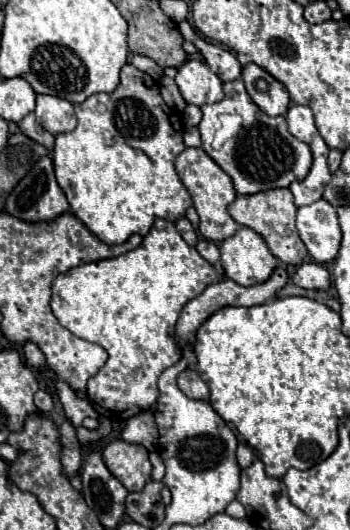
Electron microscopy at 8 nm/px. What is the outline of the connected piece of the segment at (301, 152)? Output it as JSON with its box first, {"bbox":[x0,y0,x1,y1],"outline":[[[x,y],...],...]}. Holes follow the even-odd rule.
{"bbox":[197,80,313,196],"outline":[[[243,80],[223,82],[223,92],[225,98],[221,102],[205,104],[201,108],[203,120],[197,128],[201,134],[201,148],[229,174],[237,194],[251,196],[303,180],[309,174],[313,156],[305,142],[289,134],[285,118],[263,114],[247,96]],[[217,140],[223,140],[223,144],[215,146]]]}

